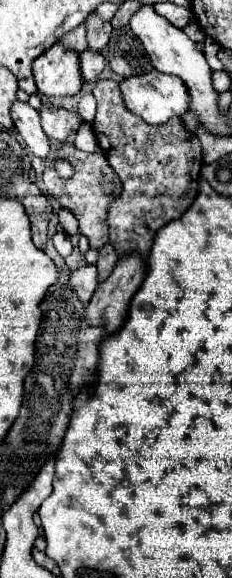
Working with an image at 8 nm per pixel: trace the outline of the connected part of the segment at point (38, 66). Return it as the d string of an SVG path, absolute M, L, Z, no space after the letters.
M52 45L34 61L34 79L42 97L76 95L82 89L78 53Z

